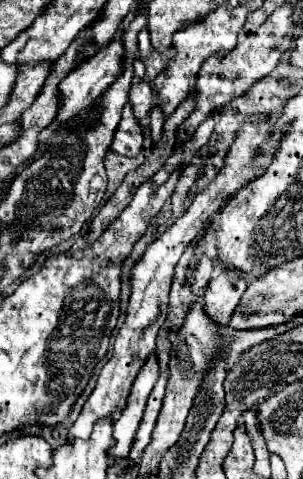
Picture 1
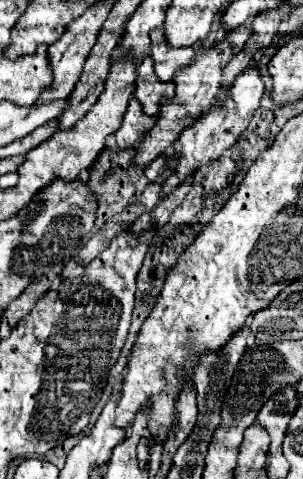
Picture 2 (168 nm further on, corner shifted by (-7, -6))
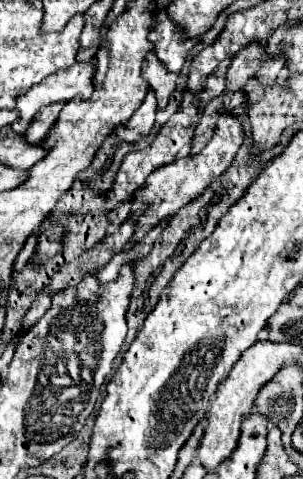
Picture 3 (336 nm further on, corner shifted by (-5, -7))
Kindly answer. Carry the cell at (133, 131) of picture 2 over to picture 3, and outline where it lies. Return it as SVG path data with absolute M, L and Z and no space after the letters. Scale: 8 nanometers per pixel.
M150 89L144 103L138 107L138 111L124 123L116 127L116 135L128 143L136 143L144 137L148 137L152 125L154 125L154 115L156 115L158 107L156 107L156 97L154 91Z

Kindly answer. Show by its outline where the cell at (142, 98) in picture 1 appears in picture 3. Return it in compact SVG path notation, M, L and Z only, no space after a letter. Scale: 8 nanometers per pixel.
M154 53L146 55L146 63L142 63L142 75L146 75L152 91L156 93L156 99L158 99L158 107L164 109L168 105L168 99L170 95L174 93L176 89L176 79L178 79L178 73L170 73Z

